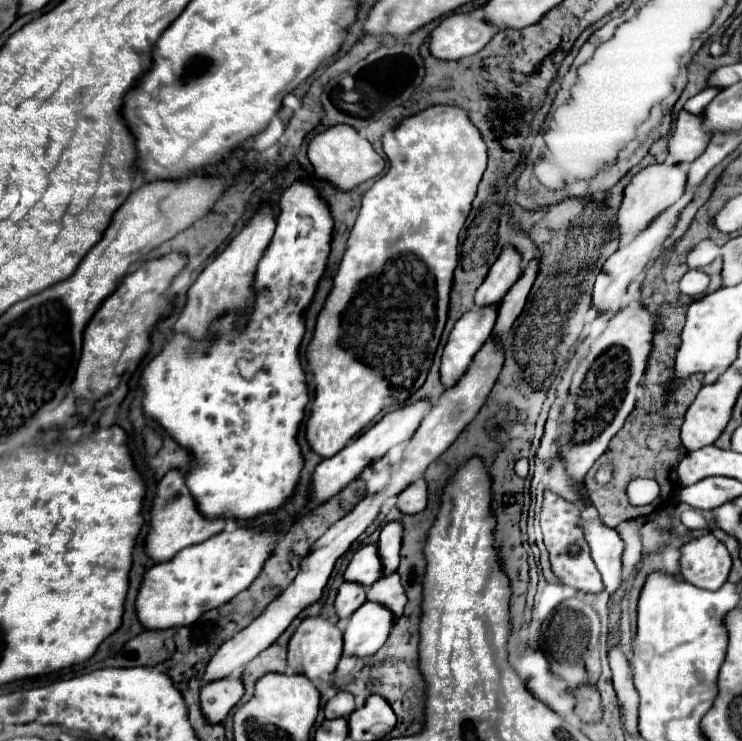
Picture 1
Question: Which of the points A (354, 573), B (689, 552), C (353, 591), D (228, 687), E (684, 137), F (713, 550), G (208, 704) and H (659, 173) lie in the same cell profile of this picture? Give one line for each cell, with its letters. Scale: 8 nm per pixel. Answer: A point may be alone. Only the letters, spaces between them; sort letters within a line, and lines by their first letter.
A
B F
C
D G
E
H

